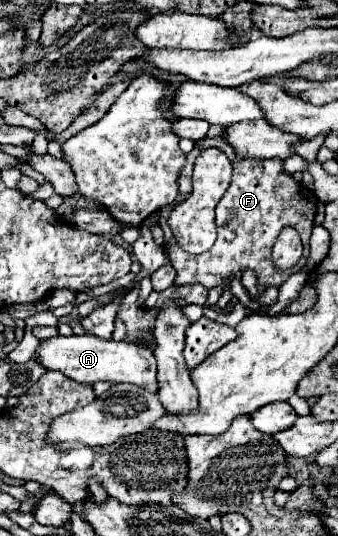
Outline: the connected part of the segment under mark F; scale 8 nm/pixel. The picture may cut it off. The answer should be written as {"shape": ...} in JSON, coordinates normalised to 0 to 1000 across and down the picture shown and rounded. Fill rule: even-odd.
{"shape":[[[636,256],[636,259],[601,259],[553,289],[553,300],[547,300],[547,308],[536,315],[536,326],[530,326],[530,364],[536,364],[536,371],[553,371],[565,364],[565,323],[571,323],[577,297],[589,293],[595,278],[618,278],[618,274],[654,278],[678,293],[678,300],[689,304],[683,345],[672,349],[666,364],[642,379],[642,405],[636,405],[642,450],[636,450],[636,457],[618,468],[607,468],[601,476],[547,472],[512,450],[512,435],[494,420],[494,409],[500,409],[500,397],[512,390],[512,382],[494,382],[488,390],[476,390],[470,420],[488,435],[488,468],[506,479],[506,491],[524,506],[518,532],[589,528],[612,539],[666,535],[672,513],[701,513],[701,509],[719,509],[725,502],[749,502],[760,509],[760,521],[784,535],[802,535],[802,532],[825,535],[861,509],[891,506],[908,491],[914,442],[920,442],[920,427],[926,427],[938,368],[926,368],[926,356],[902,353],[861,326],[837,323],[837,300],[831,297],[707,297],[689,285],[689,278],[666,267],[660,256]],[[843,424],[867,424],[867,427],[885,431],[891,450],[896,450],[896,476],[861,502],[820,506],[814,494],[808,494],[808,483],[802,483],[802,465],[808,465],[814,446],[825,442],[831,427],[843,427]]]}

